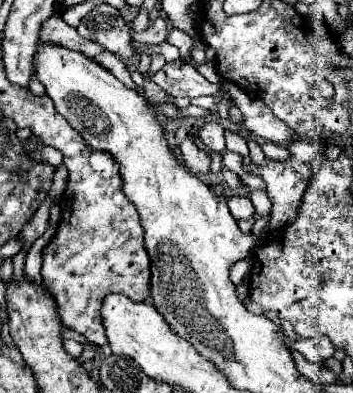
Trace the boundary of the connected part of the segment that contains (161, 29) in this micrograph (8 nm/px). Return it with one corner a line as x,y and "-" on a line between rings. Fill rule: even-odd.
163,17
151,19
151,25
145,31
133,31
131,29
131,37
137,43
147,43
147,45
159,45
167,39
167,27
163,25

